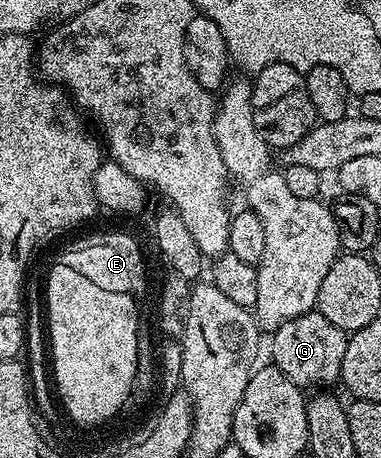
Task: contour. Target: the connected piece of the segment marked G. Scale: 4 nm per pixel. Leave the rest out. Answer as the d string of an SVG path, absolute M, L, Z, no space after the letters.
M316 310L307 314L299 314L299 318L291 318L291 322L283 322L271 333L273 345L269 352L273 355L271 360L272 367L283 370L295 386L303 390L309 390L312 384L321 384L317 386L329 386L325 384L337 384L341 379L343 370L343 354L347 350L348 335L339 330L339 326L327 322L323 314Z

